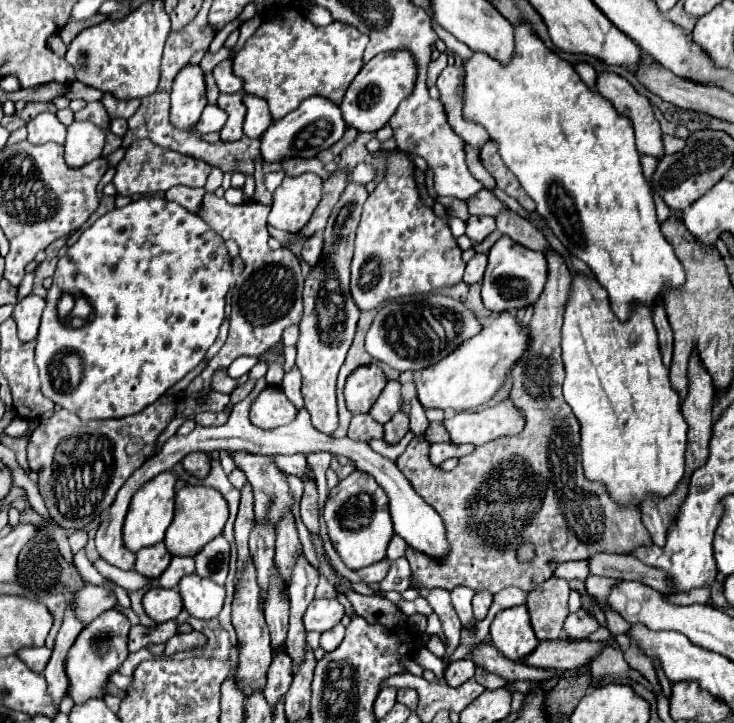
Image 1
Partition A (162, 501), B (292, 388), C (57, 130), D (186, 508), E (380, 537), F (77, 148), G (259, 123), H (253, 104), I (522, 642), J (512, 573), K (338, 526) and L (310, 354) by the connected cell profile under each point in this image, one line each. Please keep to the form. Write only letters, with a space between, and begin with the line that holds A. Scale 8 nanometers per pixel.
A
B
C
D
E K
F
G H
I
J
L

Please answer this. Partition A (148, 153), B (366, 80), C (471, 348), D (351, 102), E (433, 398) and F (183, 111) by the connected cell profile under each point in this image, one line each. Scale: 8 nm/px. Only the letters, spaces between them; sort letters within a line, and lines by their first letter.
A
B D
C E
F

